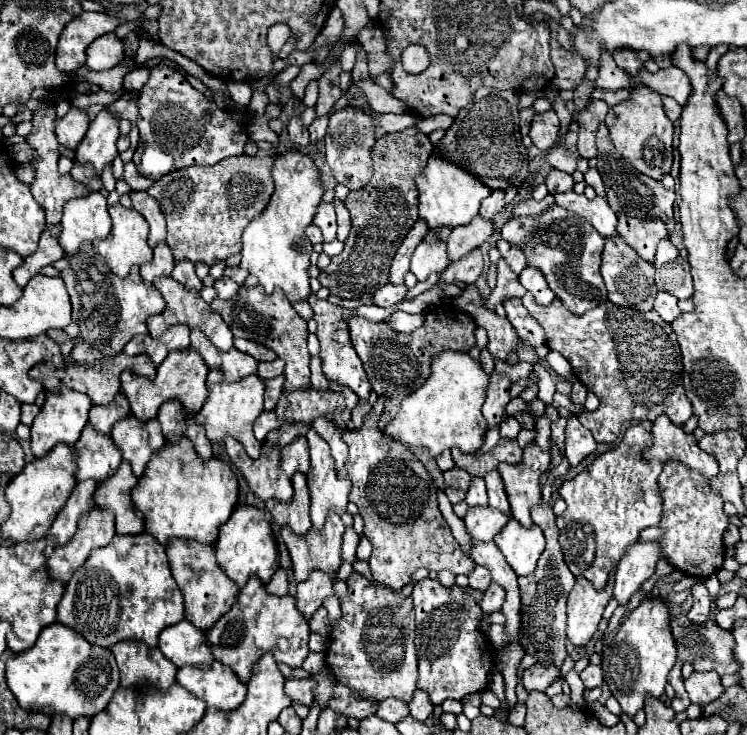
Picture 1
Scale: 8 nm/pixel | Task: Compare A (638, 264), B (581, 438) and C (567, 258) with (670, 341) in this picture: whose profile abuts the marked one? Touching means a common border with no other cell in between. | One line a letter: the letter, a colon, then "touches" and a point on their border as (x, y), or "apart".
A: touches (629, 307)
B: touches (587, 429)
C: touches (580, 313)

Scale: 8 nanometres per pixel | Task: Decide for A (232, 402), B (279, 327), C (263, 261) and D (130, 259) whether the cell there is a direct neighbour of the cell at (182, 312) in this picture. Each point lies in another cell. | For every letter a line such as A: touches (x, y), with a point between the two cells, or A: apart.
A: apart
B: touches (222, 319)
C: apart
D: apart

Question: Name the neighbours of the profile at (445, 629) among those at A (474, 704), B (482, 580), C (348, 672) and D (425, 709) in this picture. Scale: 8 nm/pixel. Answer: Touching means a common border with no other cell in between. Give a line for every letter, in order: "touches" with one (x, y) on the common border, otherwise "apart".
A: touches (469, 695)
B: touches (475, 589)
C: touches (414, 641)
D: touches (425, 694)

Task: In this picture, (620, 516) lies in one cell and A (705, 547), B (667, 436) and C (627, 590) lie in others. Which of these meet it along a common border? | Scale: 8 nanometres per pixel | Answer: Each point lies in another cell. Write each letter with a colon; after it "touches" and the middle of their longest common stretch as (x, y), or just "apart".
A: touches (662, 504)
B: touches (650, 447)
C: touches (623, 554)

